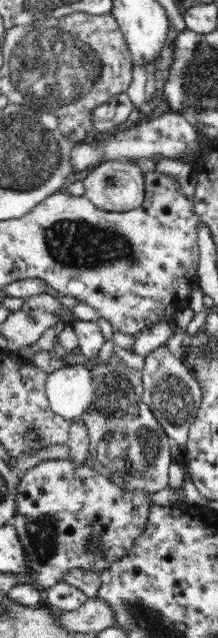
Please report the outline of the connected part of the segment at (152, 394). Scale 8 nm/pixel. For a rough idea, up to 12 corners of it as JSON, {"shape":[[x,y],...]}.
{"shape":[[165,343],[145,355],[143,402],[183,445],[201,387]]}

